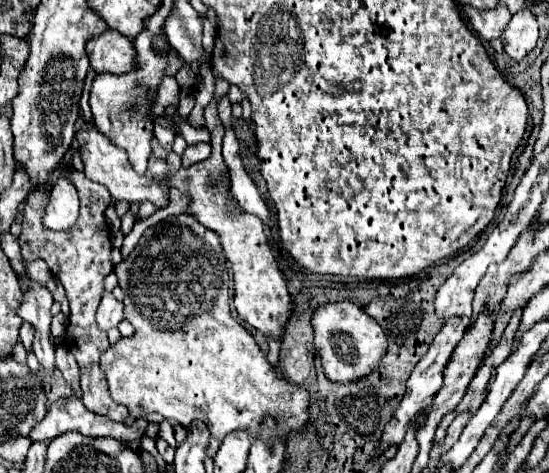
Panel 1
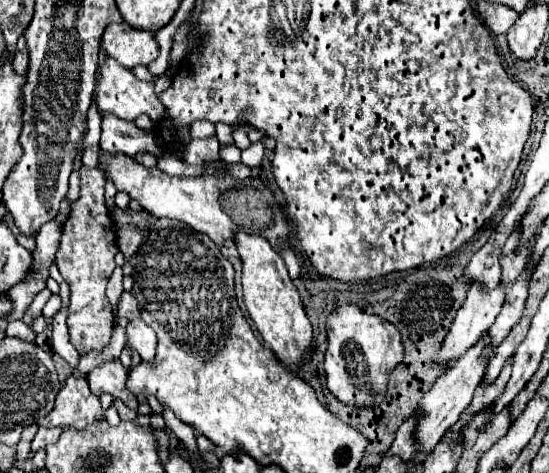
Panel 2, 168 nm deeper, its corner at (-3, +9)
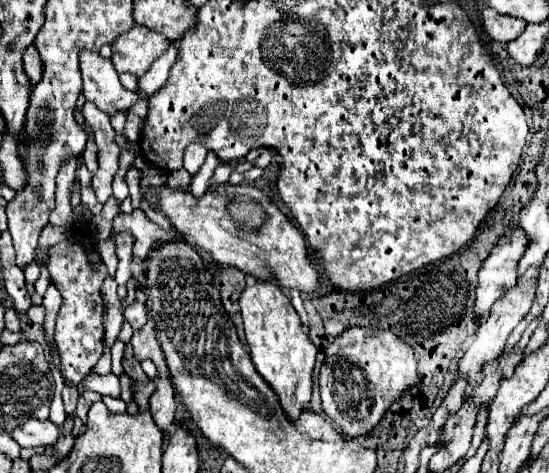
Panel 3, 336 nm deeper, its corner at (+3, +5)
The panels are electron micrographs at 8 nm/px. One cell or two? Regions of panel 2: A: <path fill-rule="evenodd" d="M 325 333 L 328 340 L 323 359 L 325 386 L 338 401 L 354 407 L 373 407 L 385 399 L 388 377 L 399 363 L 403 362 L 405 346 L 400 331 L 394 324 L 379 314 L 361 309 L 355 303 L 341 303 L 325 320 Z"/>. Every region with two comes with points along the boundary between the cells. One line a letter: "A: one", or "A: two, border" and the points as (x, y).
A: one

